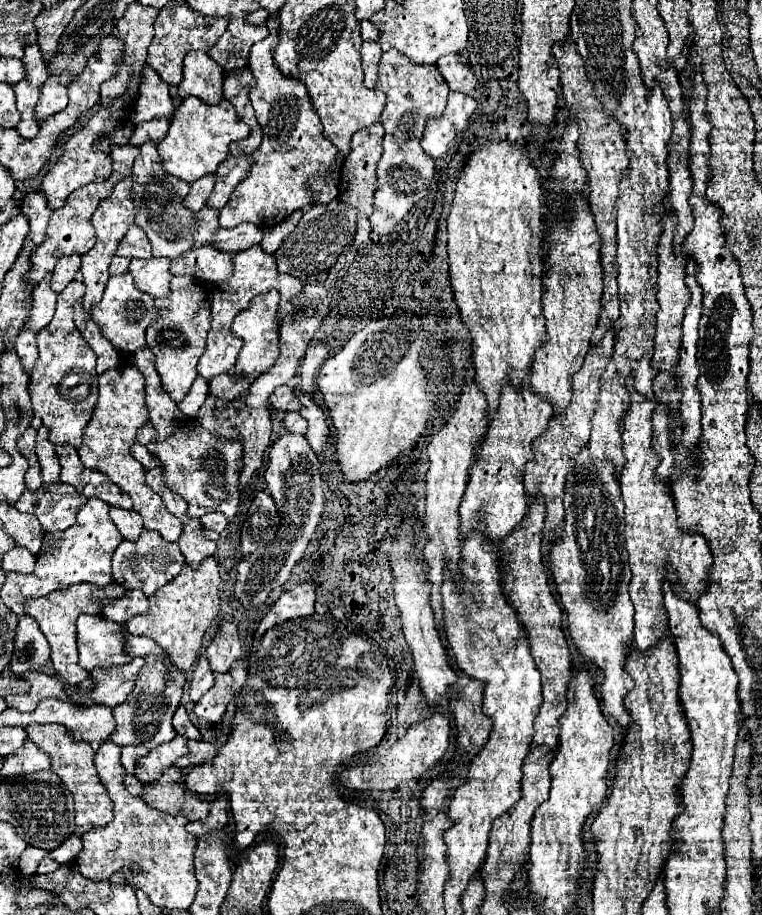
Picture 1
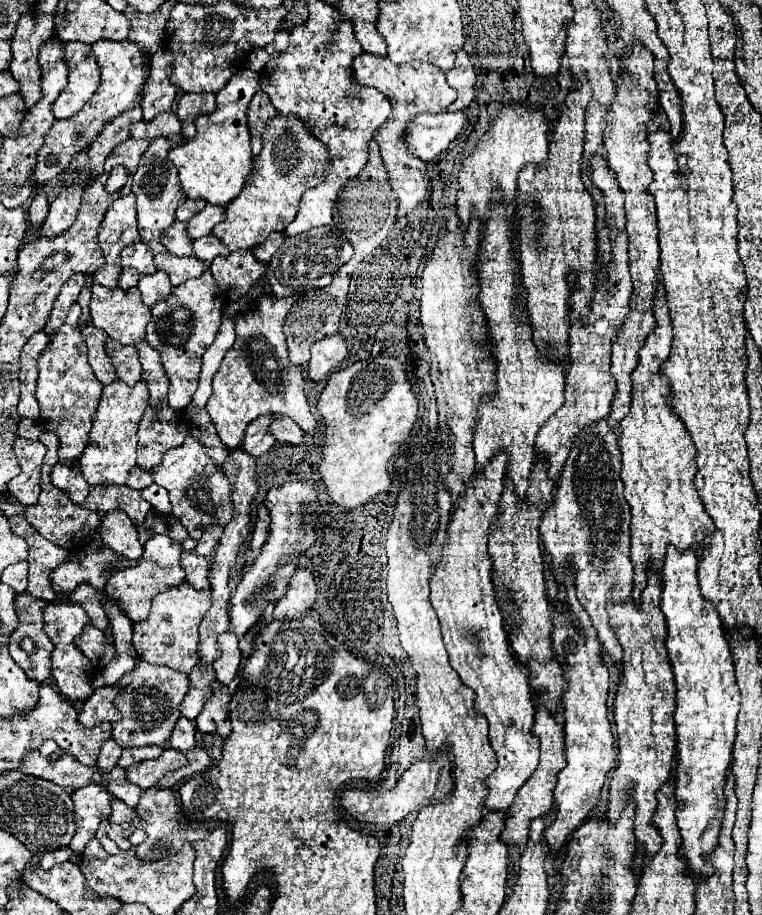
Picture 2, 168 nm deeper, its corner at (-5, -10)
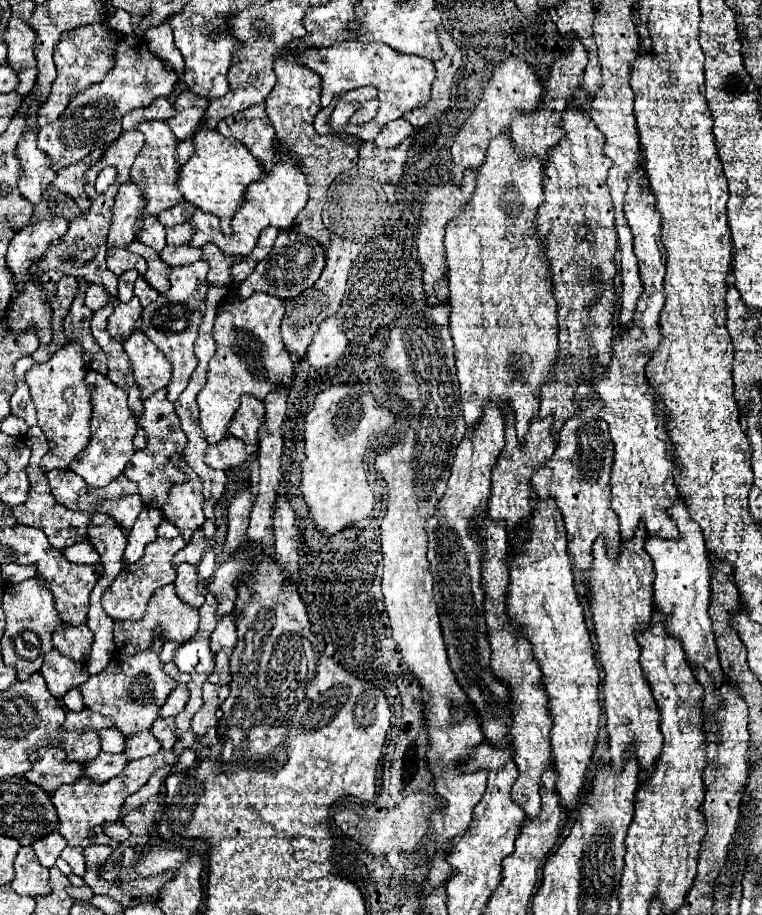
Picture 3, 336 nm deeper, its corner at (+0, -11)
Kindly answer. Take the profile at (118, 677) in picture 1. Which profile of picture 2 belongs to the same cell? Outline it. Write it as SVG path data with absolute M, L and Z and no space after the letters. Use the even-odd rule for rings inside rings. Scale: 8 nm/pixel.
M100 687L96 689L84 703L82 707L82 713L78 715L78 721L84 725L84 727L96 727L104 721L108 723L114 723L116 721L116 707L114 707L114 697L118 695L118 689L116 687Z

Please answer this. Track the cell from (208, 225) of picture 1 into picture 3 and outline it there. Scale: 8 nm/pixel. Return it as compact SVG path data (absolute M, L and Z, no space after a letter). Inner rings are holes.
M145 218L143 228L137 232L137 240L153 248L155 252L161 252L161 248L167 246L165 242L165 226L153 218Z

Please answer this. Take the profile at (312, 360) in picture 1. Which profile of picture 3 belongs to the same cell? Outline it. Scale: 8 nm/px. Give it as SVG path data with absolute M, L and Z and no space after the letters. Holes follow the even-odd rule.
M327 318L315 332L309 348L307 360L313 368L323 368L337 362L343 356L343 324L341 320Z

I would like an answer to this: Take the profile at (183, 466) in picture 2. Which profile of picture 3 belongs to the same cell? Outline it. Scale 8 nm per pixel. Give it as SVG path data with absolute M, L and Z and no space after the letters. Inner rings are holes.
M181 458L179 466L181 466L181 472L185 472L187 480L181 484L173 484L167 504L161 508L161 512L171 524L175 524L181 530L183 540L189 542L193 532L201 528L201 524L205 522L201 480L199 476L195 476L189 464L185 464L185 458Z

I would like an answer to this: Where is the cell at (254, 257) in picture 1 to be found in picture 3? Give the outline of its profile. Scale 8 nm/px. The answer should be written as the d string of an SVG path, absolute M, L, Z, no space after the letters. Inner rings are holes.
M205 244L201 250L203 250L203 260L209 264L209 274L207 274L209 284L231 286L233 284L231 266L237 262L237 258L235 256L223 256L223 252L213 244Z

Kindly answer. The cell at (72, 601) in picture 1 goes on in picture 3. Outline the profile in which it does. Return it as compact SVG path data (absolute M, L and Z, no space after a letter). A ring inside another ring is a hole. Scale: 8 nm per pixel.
M55 648L45 654L45 662L41 666L41 676L47 682L49 692L55 698L61 698L71 686L79 686L89 678L87 666L81 662L75 662L71 658L65 658Z

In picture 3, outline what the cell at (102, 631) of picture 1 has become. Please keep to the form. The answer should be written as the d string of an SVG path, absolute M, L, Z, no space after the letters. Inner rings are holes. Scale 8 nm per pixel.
M63 624L55 634L53 634L53 646L67 658L73 658L77 662L87 664L91 656L91 644L93 644L93 634L87 628L87 624L81 626L69 626Z

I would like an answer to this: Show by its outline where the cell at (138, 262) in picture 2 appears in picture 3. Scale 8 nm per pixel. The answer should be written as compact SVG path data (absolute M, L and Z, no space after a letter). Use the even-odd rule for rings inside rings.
M109 250L107 252L107 268L117 276L121 276L127 270L137 270L139 274L145 274L147 264L145 264L145 260L141 260L141 256L133 254L129 250Z

